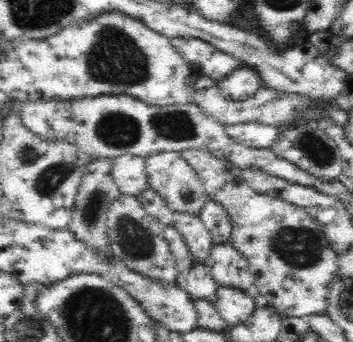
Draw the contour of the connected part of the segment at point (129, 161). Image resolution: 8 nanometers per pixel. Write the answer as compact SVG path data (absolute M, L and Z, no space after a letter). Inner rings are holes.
M124 154L112 159L112 178L123 194L138 195L149 187L145 158Z

